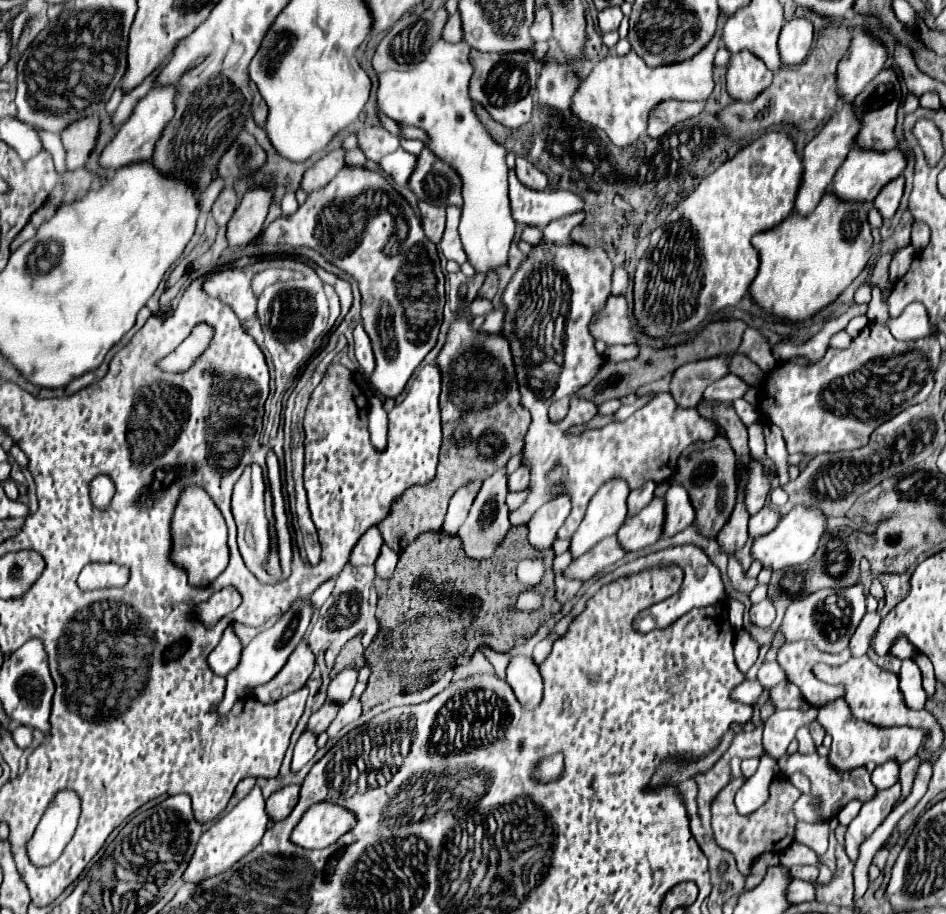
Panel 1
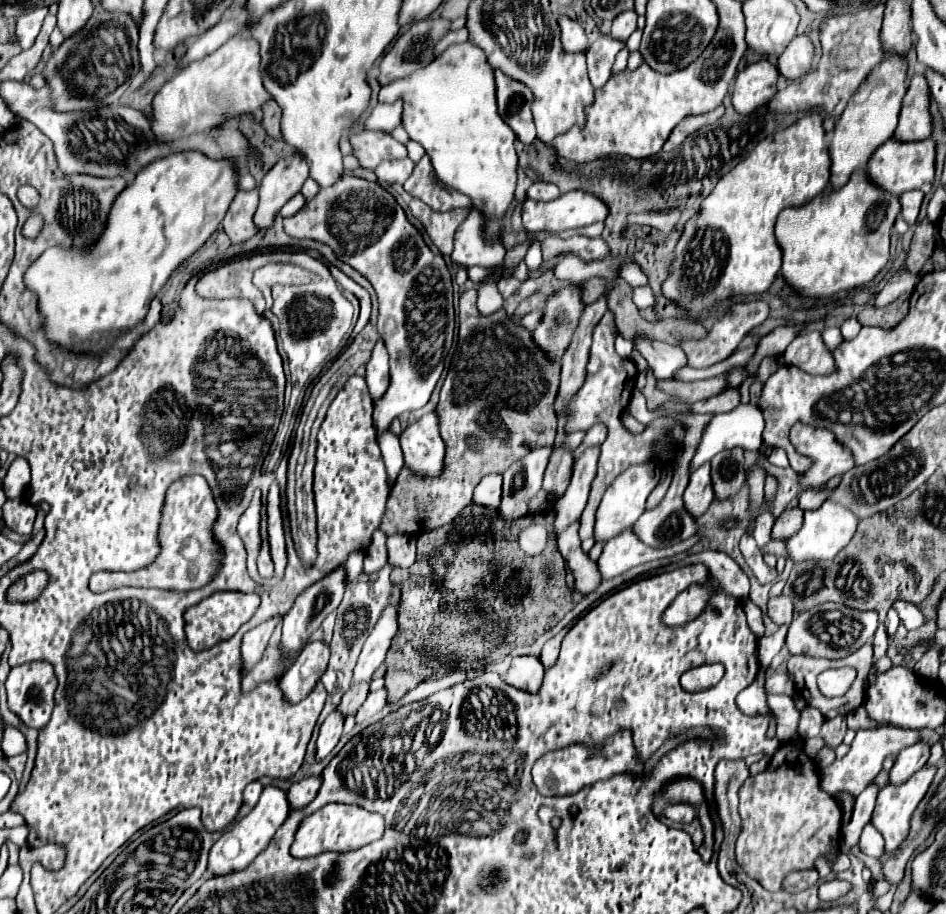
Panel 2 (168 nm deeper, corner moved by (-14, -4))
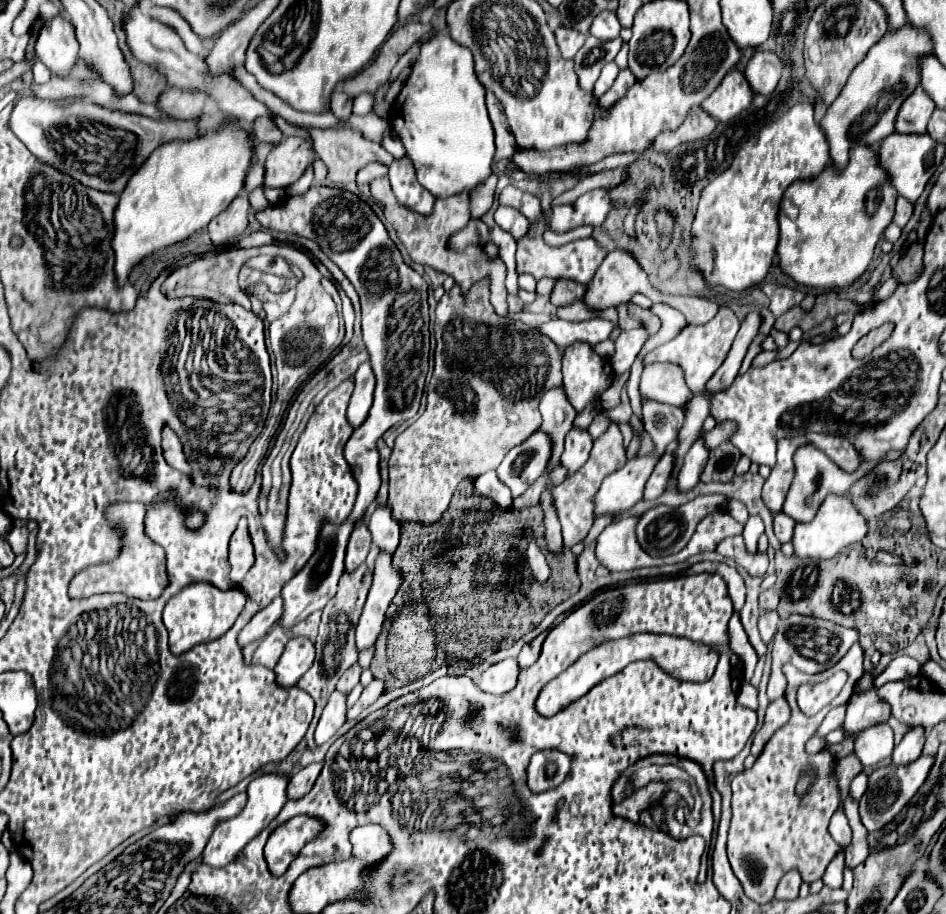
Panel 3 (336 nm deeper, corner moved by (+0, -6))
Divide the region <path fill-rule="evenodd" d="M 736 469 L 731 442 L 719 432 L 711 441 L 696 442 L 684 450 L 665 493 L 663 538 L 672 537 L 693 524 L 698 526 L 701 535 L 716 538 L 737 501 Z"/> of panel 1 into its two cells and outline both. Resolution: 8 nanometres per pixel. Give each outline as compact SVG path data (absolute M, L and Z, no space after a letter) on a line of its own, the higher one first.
M719 432L711 441L693 443L680 454L669 484L681 485L688 491L695 509L694 524L701 535L716 538L734 510L737 501L736 469L731 442Z
M670 484L665 493L665 522L663 538L672 537L693 525L695 509L688 491L681 485Z

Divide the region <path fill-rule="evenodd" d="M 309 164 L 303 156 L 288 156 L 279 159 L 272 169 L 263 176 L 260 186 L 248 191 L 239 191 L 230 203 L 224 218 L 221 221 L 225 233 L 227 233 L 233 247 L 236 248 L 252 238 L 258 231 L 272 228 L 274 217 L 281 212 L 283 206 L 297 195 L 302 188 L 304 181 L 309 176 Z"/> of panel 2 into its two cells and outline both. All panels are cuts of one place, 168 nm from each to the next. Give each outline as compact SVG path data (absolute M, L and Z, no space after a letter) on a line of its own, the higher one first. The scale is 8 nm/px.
M288 156L279 159L263 176L259 191L259 202L253 215L258 231L272 228L274 217L283 206L297 195L309 176L309 164L303 156Z
M257 188L248 191L239 191L230 203L224 218L221 221L233 247L236 248L256 235L257 228L253 222L253 215L259 202Z

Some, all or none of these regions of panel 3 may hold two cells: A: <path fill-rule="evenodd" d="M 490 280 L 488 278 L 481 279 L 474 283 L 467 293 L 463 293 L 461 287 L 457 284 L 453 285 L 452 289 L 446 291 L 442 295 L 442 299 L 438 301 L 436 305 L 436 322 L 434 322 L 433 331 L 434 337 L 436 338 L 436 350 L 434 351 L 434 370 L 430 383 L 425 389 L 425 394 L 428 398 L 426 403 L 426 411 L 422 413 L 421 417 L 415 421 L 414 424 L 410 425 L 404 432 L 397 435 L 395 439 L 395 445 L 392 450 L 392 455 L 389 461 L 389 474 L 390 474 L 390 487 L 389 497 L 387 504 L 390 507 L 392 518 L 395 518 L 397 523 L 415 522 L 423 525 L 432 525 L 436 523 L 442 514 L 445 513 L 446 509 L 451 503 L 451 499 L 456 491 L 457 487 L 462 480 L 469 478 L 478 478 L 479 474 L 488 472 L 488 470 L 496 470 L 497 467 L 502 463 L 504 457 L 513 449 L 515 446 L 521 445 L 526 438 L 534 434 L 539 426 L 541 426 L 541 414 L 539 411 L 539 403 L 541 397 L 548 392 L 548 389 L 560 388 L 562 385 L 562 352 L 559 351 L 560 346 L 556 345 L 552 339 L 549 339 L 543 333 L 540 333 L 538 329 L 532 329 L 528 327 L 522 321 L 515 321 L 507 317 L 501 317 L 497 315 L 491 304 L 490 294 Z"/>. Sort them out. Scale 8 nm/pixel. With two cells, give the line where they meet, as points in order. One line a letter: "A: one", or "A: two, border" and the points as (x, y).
A: one

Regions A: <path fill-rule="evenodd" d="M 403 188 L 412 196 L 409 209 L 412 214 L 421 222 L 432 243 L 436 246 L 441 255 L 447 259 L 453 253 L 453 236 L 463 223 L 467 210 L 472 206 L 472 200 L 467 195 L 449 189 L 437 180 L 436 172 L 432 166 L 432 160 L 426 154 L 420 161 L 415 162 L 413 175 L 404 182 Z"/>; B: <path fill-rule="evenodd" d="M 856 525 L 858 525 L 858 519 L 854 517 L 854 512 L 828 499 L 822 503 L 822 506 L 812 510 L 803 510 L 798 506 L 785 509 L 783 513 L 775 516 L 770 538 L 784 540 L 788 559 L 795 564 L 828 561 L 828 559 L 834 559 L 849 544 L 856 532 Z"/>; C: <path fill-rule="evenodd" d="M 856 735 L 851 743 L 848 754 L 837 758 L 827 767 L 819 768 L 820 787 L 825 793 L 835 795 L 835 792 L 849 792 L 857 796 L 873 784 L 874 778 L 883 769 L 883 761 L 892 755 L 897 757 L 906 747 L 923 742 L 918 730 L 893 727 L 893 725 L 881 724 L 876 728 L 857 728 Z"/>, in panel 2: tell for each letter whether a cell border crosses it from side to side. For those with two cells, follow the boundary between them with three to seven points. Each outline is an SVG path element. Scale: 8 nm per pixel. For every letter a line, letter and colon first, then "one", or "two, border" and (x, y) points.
A: two, border (413, 198), (419, 198), (434, 210), (444, 211), (457, 207), (467, 209)
B: two, border (803, 510), (800, 528), (784, 540)
C: one

